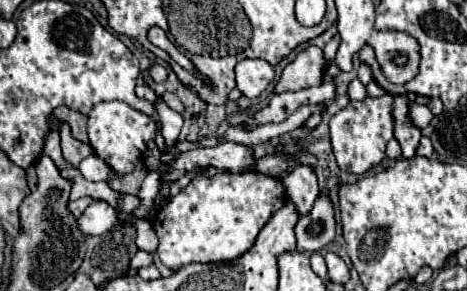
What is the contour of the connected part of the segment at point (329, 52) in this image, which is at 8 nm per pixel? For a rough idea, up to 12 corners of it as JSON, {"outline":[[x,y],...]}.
{"outline":[[336,36],[324,46],[324,82],[332,82],[328,66],[336,56]]}

